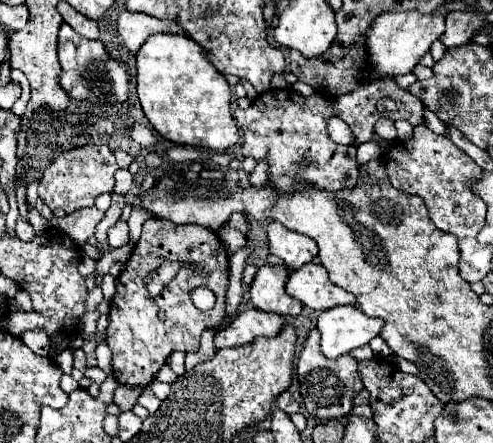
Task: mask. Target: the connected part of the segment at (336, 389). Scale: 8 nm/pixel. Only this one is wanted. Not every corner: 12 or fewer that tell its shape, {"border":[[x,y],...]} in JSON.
{"border":[[311,330],[297,362],[309,416],[349,414],[363,390],[349,354],[325,358]]}

